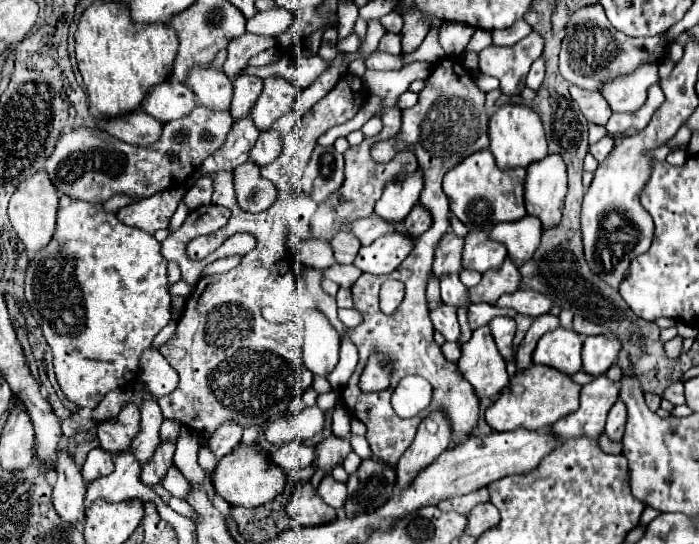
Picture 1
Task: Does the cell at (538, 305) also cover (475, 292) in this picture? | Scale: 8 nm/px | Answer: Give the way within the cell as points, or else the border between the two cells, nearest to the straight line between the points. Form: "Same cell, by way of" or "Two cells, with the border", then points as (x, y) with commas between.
Two cells, with the border (494, 304), (502, 295), (514, 293), (514, 291), (518, 291), (518, 289), (520, 288)

